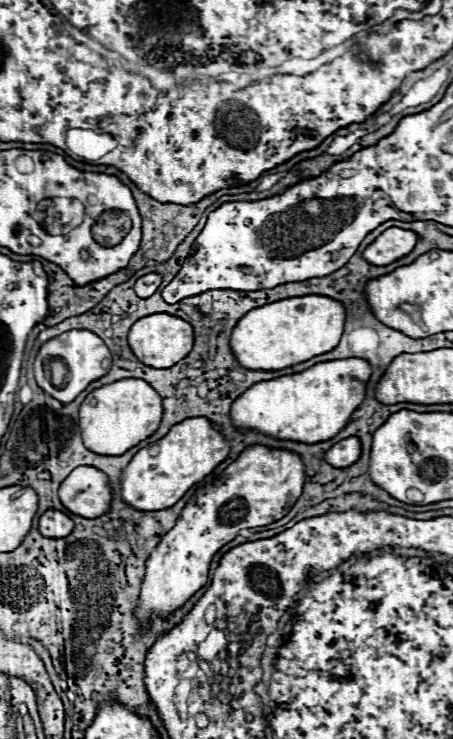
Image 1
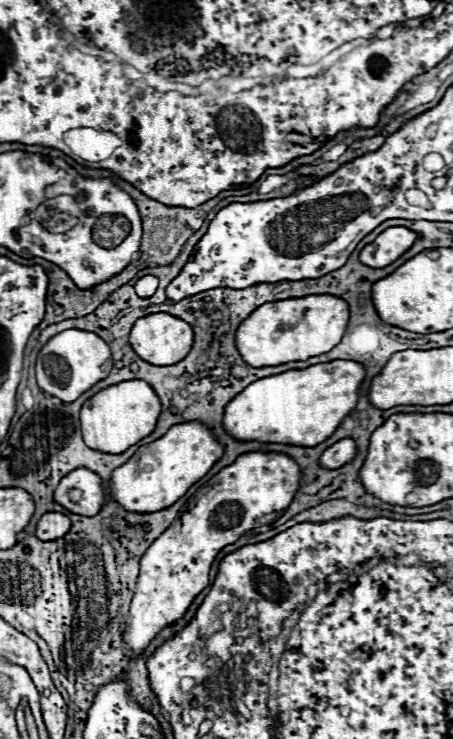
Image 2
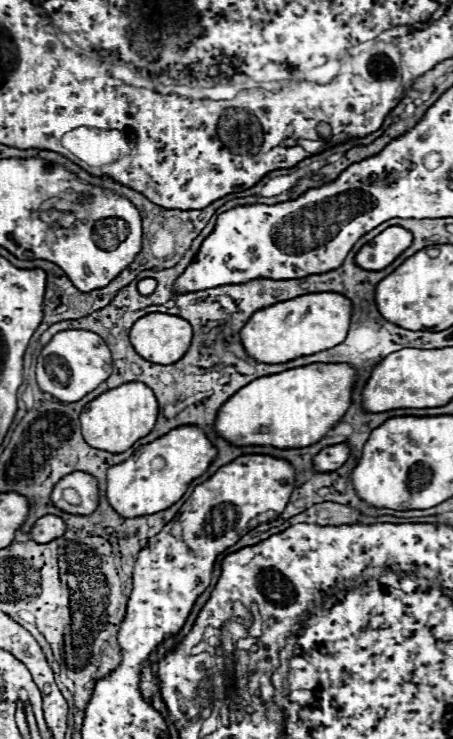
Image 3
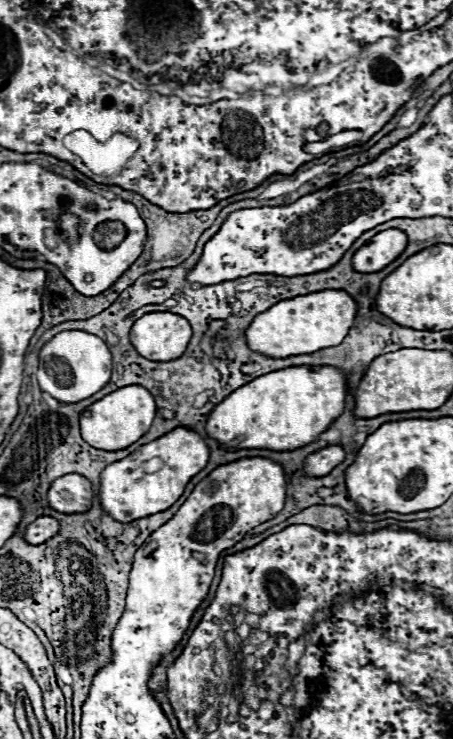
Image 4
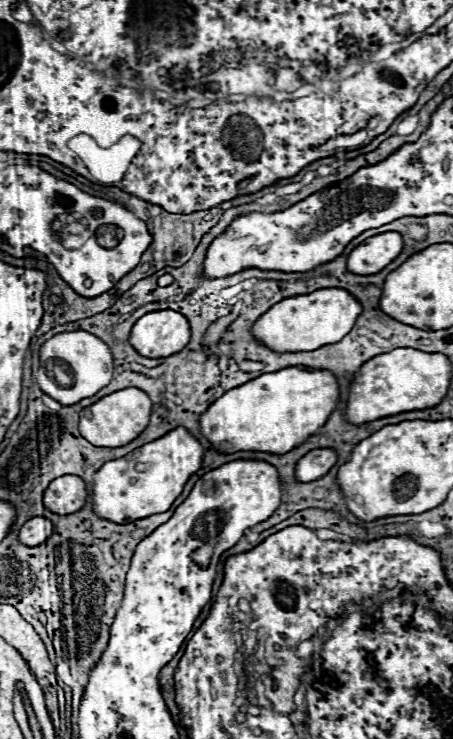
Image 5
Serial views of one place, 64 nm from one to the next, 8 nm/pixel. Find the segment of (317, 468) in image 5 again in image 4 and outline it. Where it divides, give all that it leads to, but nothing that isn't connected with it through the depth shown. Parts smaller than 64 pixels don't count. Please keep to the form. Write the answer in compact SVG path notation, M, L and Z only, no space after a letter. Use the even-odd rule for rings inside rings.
M328 446L320 452L314 452L304 462L304 474L306 476L326 476L330 474L340 462L344 460L344 450L340 446Z

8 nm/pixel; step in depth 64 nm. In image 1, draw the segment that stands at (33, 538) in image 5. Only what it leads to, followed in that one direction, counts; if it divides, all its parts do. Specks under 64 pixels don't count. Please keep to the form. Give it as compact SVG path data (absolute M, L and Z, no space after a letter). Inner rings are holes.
M48 510L40 516L40 534L46 538L64 538L74 530L74 522L60 510Z

